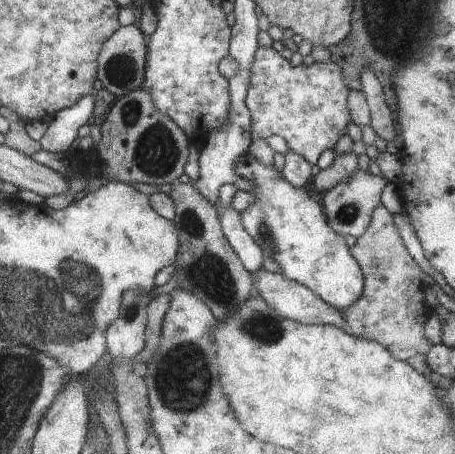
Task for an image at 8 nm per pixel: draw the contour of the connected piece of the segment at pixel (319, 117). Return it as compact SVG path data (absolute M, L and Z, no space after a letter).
M258 46L249 75L246 105L253 119L252 139L281 135L288 149L313 166L325 149L334 149L345 135L352 121L348 106L350 88L336 60L293 67L273 46Z

